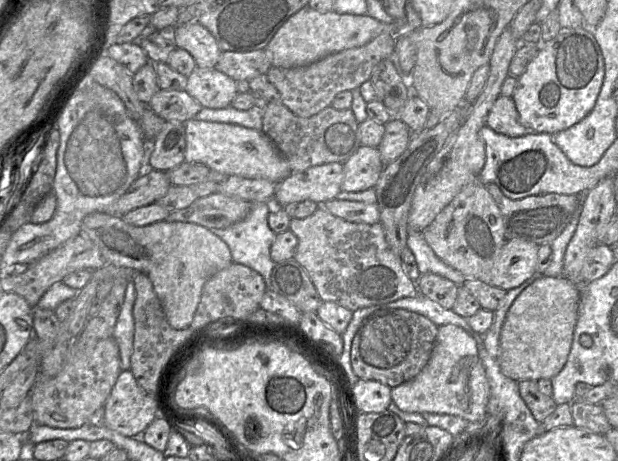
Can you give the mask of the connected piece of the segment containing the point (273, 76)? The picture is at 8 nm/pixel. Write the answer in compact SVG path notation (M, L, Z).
M384 30L367 44L346 49L328 55L310 65L292 68L271 67L267 72L267 79L278 90L281 95L281 102L292 113L299 117L309 118L326 107L331 106L335 96L342 91L352 91L359 88L364 82L370 80L373 68L384 59L393 59L396 37L393 32Z

